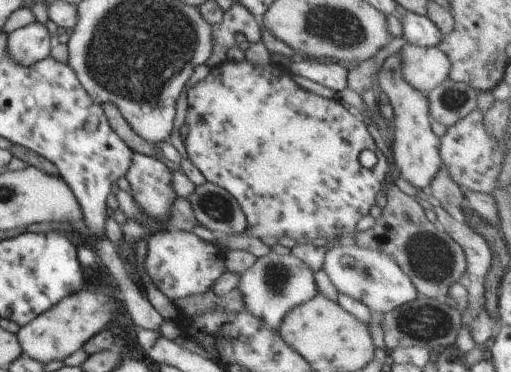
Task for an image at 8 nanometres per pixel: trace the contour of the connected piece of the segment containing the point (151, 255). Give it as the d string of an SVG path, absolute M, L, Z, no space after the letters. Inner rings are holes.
M174 229L158 231L148 238L148 242L143 244L141 258L148 276L154 280L160 292L173 302L188 295L204 294L227 270L225 255L218 246L208 243L193 232Z

